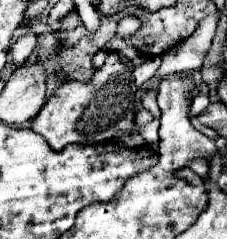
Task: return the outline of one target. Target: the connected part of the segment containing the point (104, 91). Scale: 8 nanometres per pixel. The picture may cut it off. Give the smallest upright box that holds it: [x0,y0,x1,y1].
[32,53,138,151]

